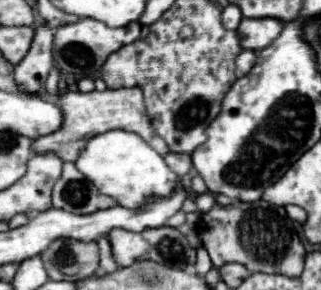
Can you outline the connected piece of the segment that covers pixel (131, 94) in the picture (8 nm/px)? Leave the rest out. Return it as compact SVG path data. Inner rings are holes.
M140 86L134 88L116 88L110 90L106 88L104 92L66 92L62 96L60 102L62 112L66 112L66 128L62 128L62 132L54 132L54 136L42 136L42 140L34 140L34 152L42 154L42 152L54 152L58 154L64 162L74 162L78 158L78 154L82 152L82 140L110 132L110 130L128 130L128 132L136 132L140 134L158 154L168 154L168 146L166 142L156 134L156 130L150 124L150 118L146 114L146 106L144 106L144 92Z

